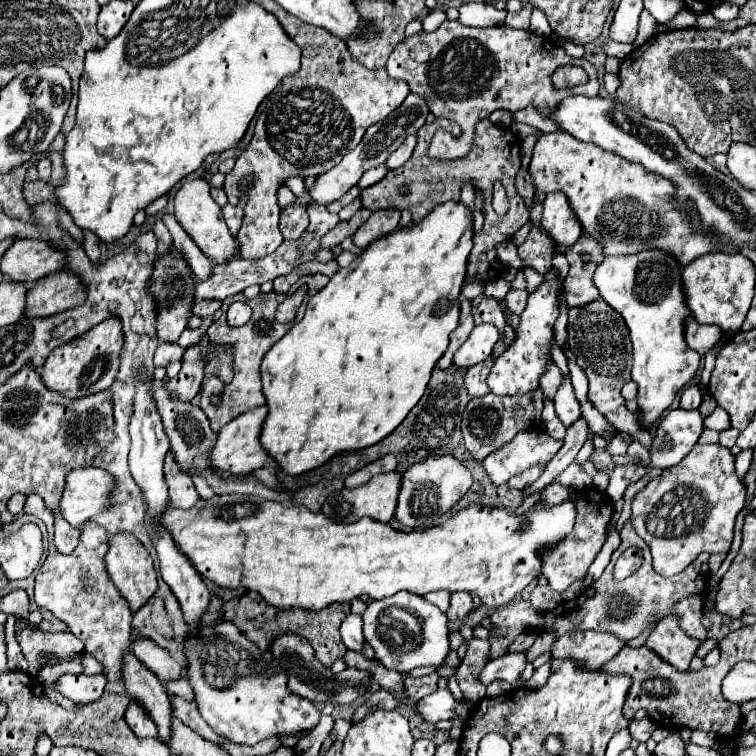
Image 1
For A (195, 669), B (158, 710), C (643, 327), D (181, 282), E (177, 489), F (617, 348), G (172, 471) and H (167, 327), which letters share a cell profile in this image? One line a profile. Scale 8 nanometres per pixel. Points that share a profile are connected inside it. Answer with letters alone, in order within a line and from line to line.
A
B
C
D H
E G
F

